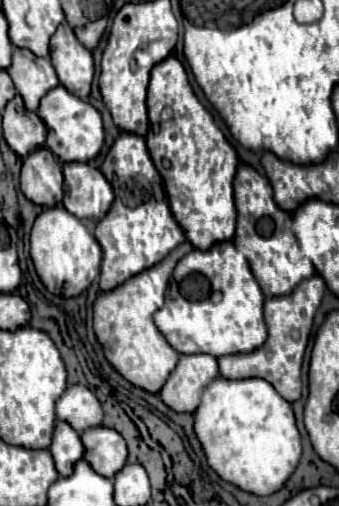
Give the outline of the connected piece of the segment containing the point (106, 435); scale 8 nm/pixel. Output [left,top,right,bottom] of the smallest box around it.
[81,427,127,477]

